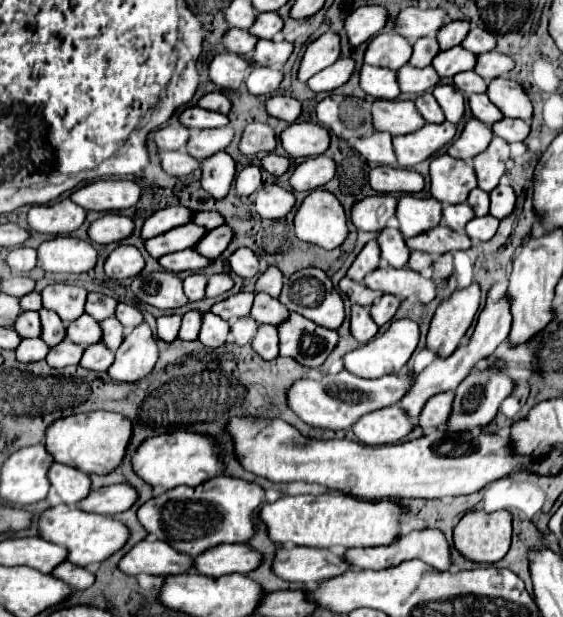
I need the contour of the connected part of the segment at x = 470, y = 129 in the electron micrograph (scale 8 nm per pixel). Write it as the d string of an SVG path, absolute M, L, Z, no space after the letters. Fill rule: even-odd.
M472 118L466 122L464 132L460 134L458 140L452 142L452 146L448 148L448 154L452 158L460 158L460 160L470 160L476 154L484 152L490 144L490 140L494 138L492 128L488 128L484 122Z

